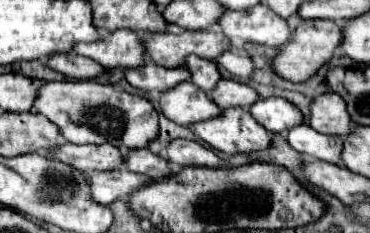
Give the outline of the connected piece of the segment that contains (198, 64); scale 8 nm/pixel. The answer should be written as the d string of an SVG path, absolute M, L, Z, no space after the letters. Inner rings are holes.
M188 55L184 65L186 65L186 69L192 73L192 83L198 85L198 87L204 89L204 91L214 89L214 85L216 85L218 79L220 79L220 73L218 73L218 67L216 67L214 61Z

